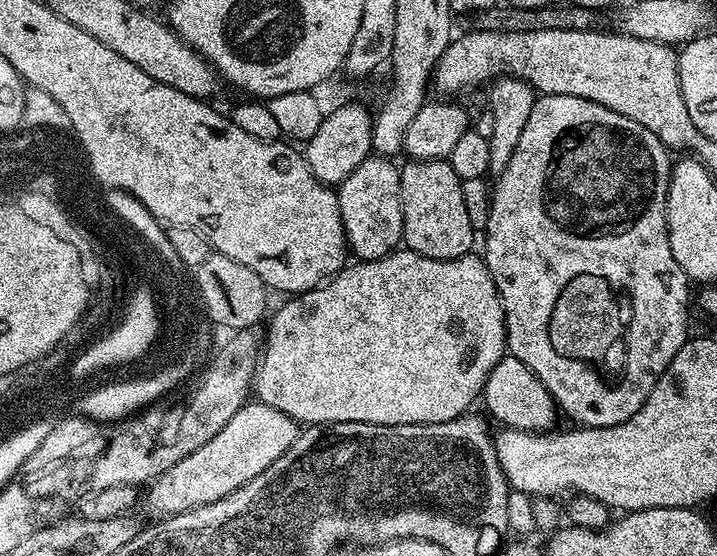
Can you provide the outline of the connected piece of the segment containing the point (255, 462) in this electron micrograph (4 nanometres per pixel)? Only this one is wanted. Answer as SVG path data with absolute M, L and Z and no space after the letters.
M257 400L249 401L239 408L226 426L222 428L206 444L194 453L187 455L181 462L176 463L170 470L157 476L147 487L146 506L154 516L169 516L185 512L188 509L200 508L202 505L213 504L218 498L232 493L239 486L245 485L251 478L264 473L271 462L277 461L290 448L294 438L299 436L299 423L280 410L266 406Z

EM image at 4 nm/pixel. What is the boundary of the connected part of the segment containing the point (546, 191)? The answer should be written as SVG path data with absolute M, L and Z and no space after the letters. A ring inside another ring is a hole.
M541 95L536 101L534 110L530 110L530 118L526 121L526 130L522 130L522 138L518 138L518 146L514 149L514 154L510 154L510 162L506 166L506 170L499 173L497 180L500 181L494 184L492 209L486 229L488 237L484 240L482 259L488 265L490 274L494 278L494 286L498 290L500 301L504 307L504 325L508 335L507 351L528 367L542 382L542 386L546 386L546 390L550 390L552 399L556 401L559 411L563 415L565 412L572 419L572 422L586 428L605 428L606 426L621 424L629 420L638 409L643 408L650 390L654 390L658 378L666 370L666 366L670 366L674 354L678 354L678 350L682 350L682 346L690 338L690 332L688 332L688 287L690 287L690 281L687 274L682 270L682 266L678 266L678 262L674 262L674 250L670 250L670 238L668 237L668 181L672 178L673 166L673 161L668 160L668 156L670 156L669 149L665 148L663 142L656 137L655 132L646 130L646 126L642 126L636 120L626 118L598 102L590 102L581 96Z

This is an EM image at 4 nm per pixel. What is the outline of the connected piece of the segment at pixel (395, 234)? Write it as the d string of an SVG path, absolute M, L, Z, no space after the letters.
M370 154L338 186L344 237L357 261L377 260L401 247L404 215L400 201L400 168L387 156Z

